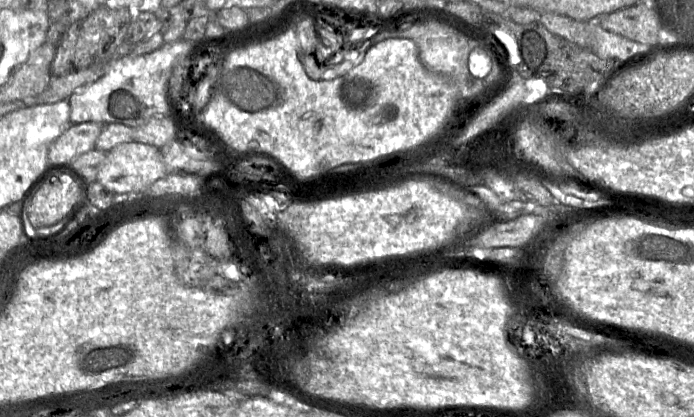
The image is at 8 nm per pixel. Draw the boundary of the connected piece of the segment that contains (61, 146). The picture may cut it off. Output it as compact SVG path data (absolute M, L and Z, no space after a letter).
M87 122L71 125L60 137L58 137L49 147L48 162L57 166L71 166L71 163L78 156L94 149L96 141L103 129L103 124Z

